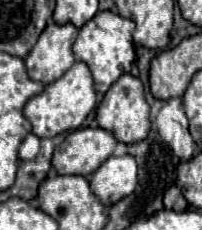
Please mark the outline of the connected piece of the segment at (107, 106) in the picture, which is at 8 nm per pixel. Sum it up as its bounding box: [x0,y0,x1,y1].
[96,74,150,144]

